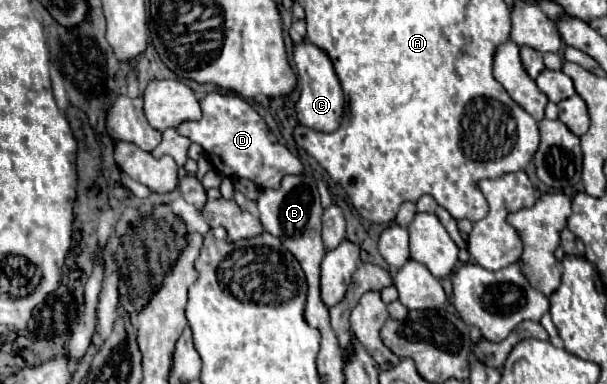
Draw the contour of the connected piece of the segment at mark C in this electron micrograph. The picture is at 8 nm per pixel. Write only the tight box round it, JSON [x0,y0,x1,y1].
[292,41,344,131]

